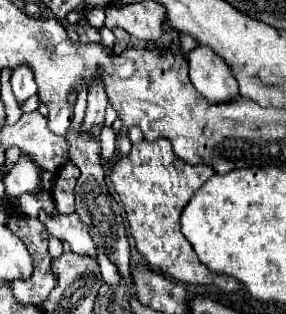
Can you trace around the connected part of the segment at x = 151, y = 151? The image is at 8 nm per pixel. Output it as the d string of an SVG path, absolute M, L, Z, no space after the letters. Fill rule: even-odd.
M157 139L151 143L141 141L133 145L131 155L115 161L111 169L111 181L115 185L119 199L123 201L129 229L135 239L135 247L151 267L181 283L215 285L225 293L235 293L243 289L243 283L229 275L209 271L195 255L191 243L183 237L179 225L183 207L213 173L215 171L207 165L191 165L181 161L173 153L171 143L167 139Z

